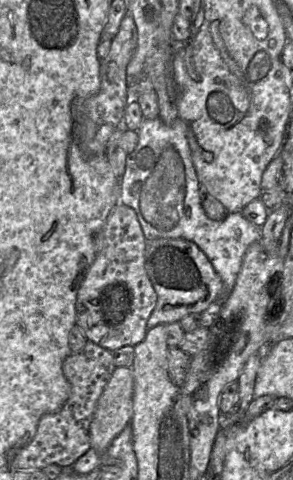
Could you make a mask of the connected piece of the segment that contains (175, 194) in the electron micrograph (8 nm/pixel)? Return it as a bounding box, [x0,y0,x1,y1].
[120,117,261,305]

